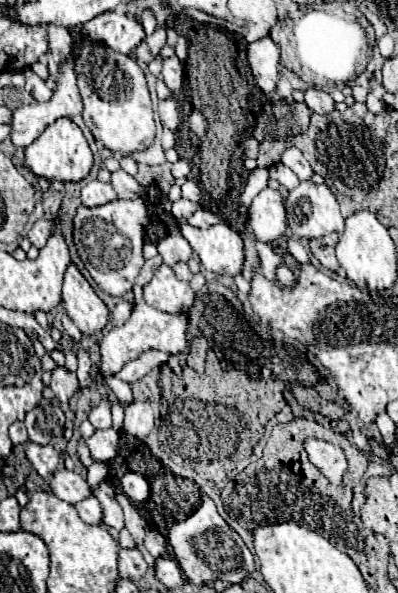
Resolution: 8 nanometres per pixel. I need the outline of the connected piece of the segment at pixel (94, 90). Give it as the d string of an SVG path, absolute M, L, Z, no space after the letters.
M78 41L76 45L78 89L84 101L84 123L96 141L114 153L130 155L154 143L154 117L148 85L142 69L130 55L120 55L102 45Z

